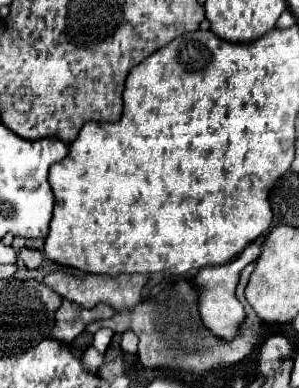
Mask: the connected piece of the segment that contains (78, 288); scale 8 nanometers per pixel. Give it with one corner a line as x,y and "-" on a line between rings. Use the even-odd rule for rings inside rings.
55,271
49,273
45,277
45,285
55,289
55,293
59,293
61,297
75,301
79,305
95,305
95,303
107,303
111,305
115,311
131,311
139,301
141,301
141,289
145,287
147,277
143,275
87,275
87,277
75,277
71,273
65,271

